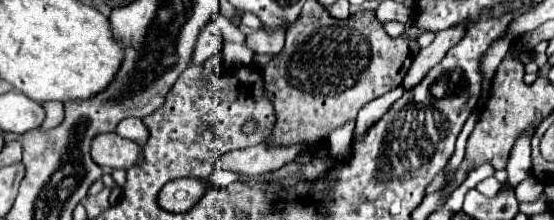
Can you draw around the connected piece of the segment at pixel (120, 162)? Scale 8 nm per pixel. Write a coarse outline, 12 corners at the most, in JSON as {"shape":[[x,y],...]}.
{"shape":[[115,132],[93,138],[91,158],[101,168],[129,170],[141,146]]}

